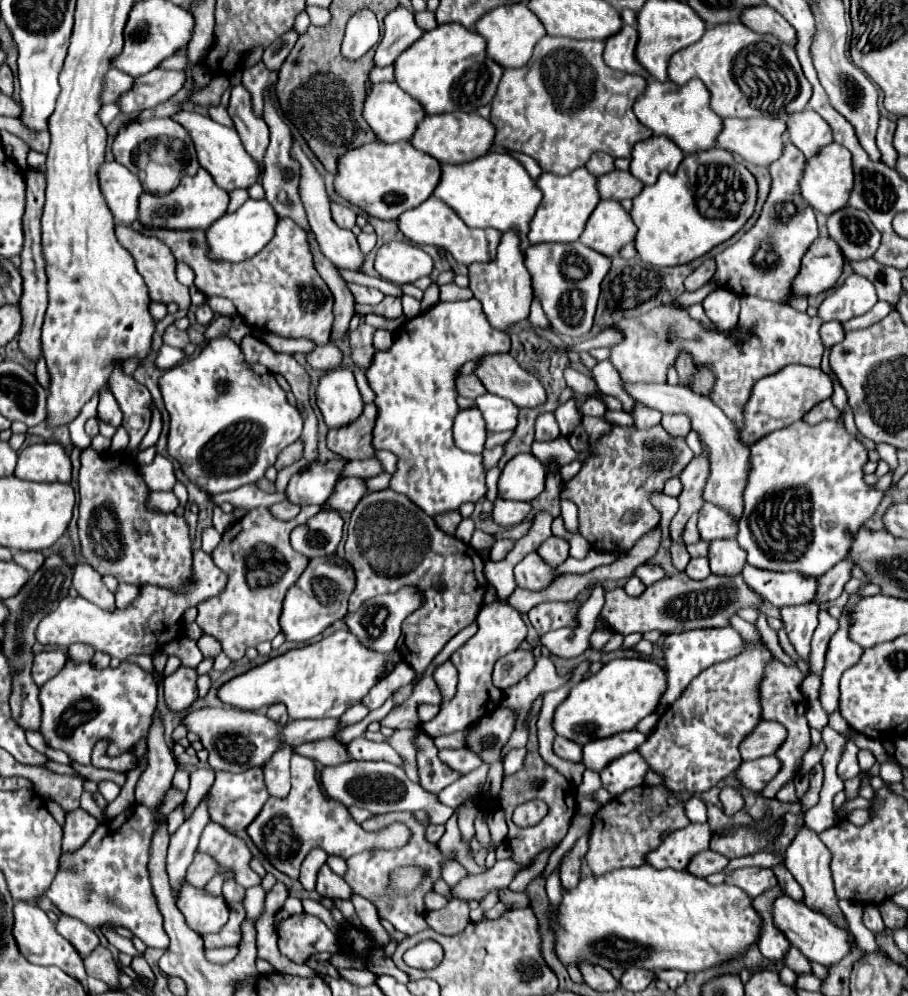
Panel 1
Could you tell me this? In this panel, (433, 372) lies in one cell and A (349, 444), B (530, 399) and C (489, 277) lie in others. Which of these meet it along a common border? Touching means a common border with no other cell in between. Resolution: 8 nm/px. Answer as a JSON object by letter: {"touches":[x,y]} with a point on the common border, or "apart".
{"A":{"touches":[374,426]},"B":{"touches":[492,354]},"C":{"touches":[486,316]}}

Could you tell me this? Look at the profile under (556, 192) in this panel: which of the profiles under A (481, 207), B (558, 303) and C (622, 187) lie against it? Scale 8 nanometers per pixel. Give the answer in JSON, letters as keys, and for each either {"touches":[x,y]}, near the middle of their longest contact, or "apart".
{"A":{"touches":[535,211]},"B":{"touches":[554,242]},"C":{"touches":[598,188]}}

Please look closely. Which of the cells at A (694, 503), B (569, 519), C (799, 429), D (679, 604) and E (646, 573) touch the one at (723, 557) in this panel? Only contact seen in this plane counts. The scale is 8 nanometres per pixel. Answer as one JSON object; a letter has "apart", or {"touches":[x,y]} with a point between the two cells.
{"A":"apart","B":"apart","C":{"touches":[742,549]},"D":{"touches":[725,576]},"E":"apart"}

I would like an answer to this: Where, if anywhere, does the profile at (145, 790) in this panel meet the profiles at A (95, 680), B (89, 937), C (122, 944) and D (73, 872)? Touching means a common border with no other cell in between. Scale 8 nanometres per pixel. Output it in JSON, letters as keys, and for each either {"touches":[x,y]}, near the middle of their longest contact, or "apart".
{"A":{"touches":[150,723]},"B":"apart","C":"apart","D":{"touches":[158,804]}}

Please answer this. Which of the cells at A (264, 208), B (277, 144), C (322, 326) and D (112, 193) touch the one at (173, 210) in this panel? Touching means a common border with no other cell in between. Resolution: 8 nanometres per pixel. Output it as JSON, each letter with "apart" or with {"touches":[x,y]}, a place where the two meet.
{"A":{"touches":[216,220]},"B":"apart","C":{"touches":[167,227]},"D":{"touches":[138,204]}}

